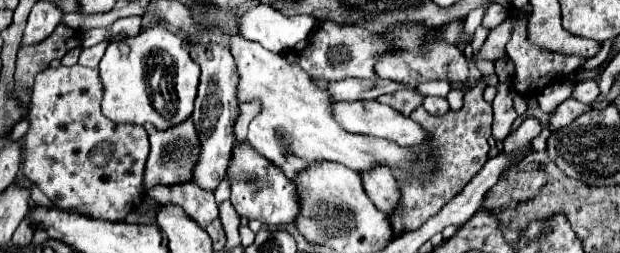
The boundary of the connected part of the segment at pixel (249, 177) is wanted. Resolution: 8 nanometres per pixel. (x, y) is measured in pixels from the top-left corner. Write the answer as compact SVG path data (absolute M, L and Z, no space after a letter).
M249 143L235 145L233 159L227 169L227 177L231 179L231 203L239 217L257 219L265 225L293 225L299 217L299 195L295 189L295 181L287 179L279 167L267 163Z

